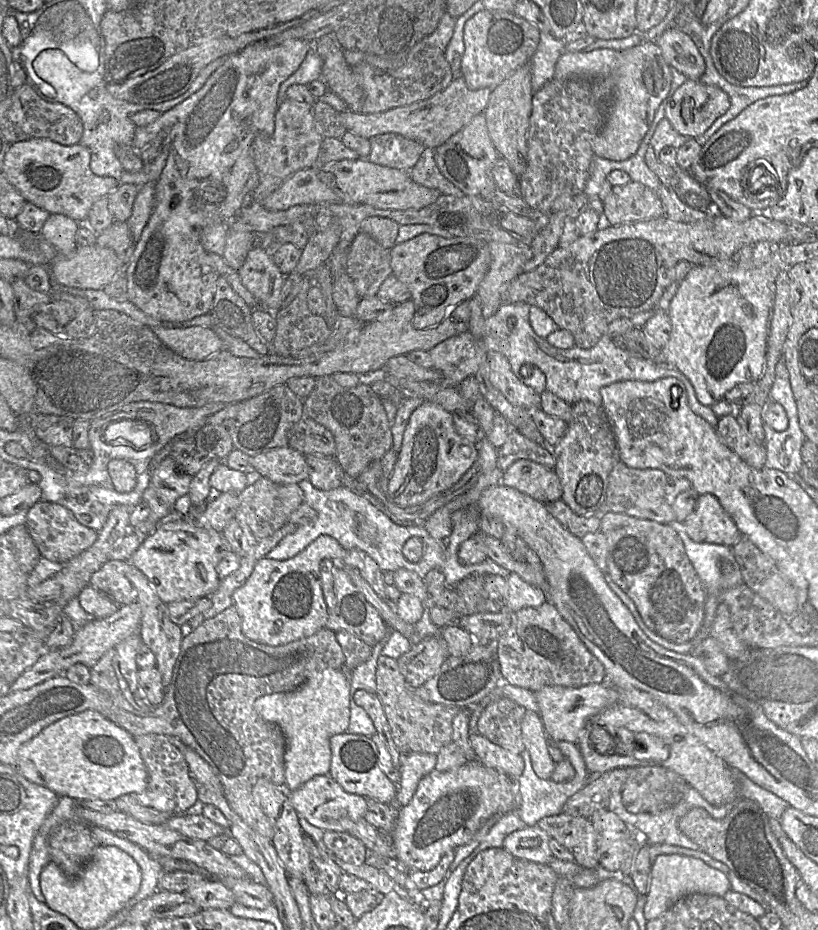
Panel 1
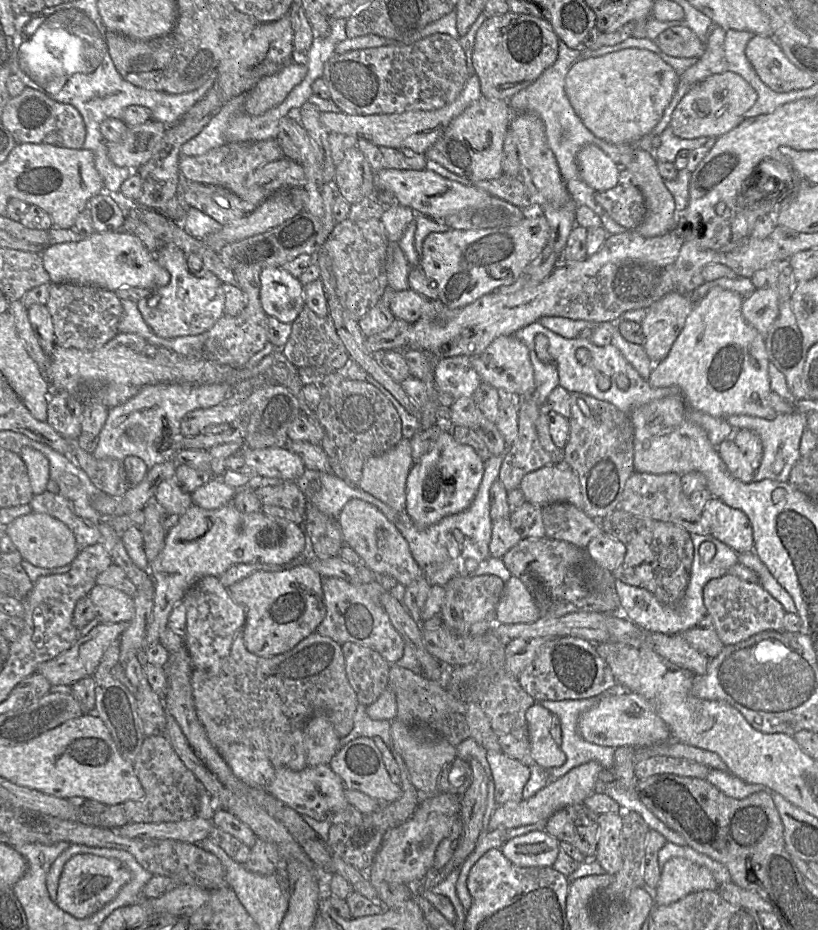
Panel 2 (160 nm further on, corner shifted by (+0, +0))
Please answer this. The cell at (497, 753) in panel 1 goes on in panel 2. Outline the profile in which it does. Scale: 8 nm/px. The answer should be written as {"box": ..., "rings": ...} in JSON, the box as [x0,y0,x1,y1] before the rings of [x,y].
{"box":[486,751,530,805],"rings":[[[486,751],[486,758],[494,782],[494,795],[497,805],[523,799],[522,792],[530,778],[527,765],[515,760],[504,752]]]}

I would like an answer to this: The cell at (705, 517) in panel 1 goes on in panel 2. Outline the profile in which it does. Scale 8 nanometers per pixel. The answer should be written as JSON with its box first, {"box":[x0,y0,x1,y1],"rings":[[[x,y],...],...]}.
{"box":[701,497,754,554],"rings":[[[712,497],[705,504],[701,512],[703,526],[708,528],[708,533],[715,539],[731,547],[738,554],[754,552],[753,529],[749,518],[739,509],[734,509],[722,500]]]}

